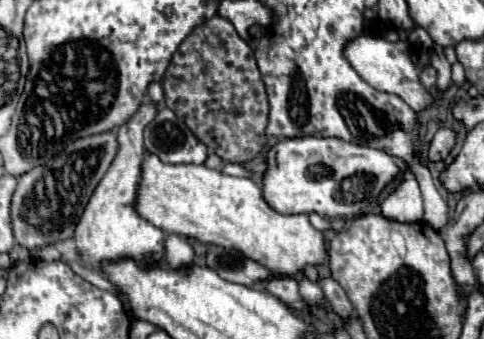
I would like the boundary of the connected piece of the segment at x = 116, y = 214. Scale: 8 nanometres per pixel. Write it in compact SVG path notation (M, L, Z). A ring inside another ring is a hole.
M152 102L142 104L138 112L118 128L118 144L120 150L96 186L94 194L90 196L84 214L80 216L76 224L76 244L78 254L84 264L90 268L98 268L102 260L122 260L122 258L146 258L152 254L154 260L160 260L164 256L164 234L160 228L144 220L136 212L136 196L138 196L138 184L142 176L142 160L144 160L144 146L142 146L142 132L150 120L156 116L156 106Z

